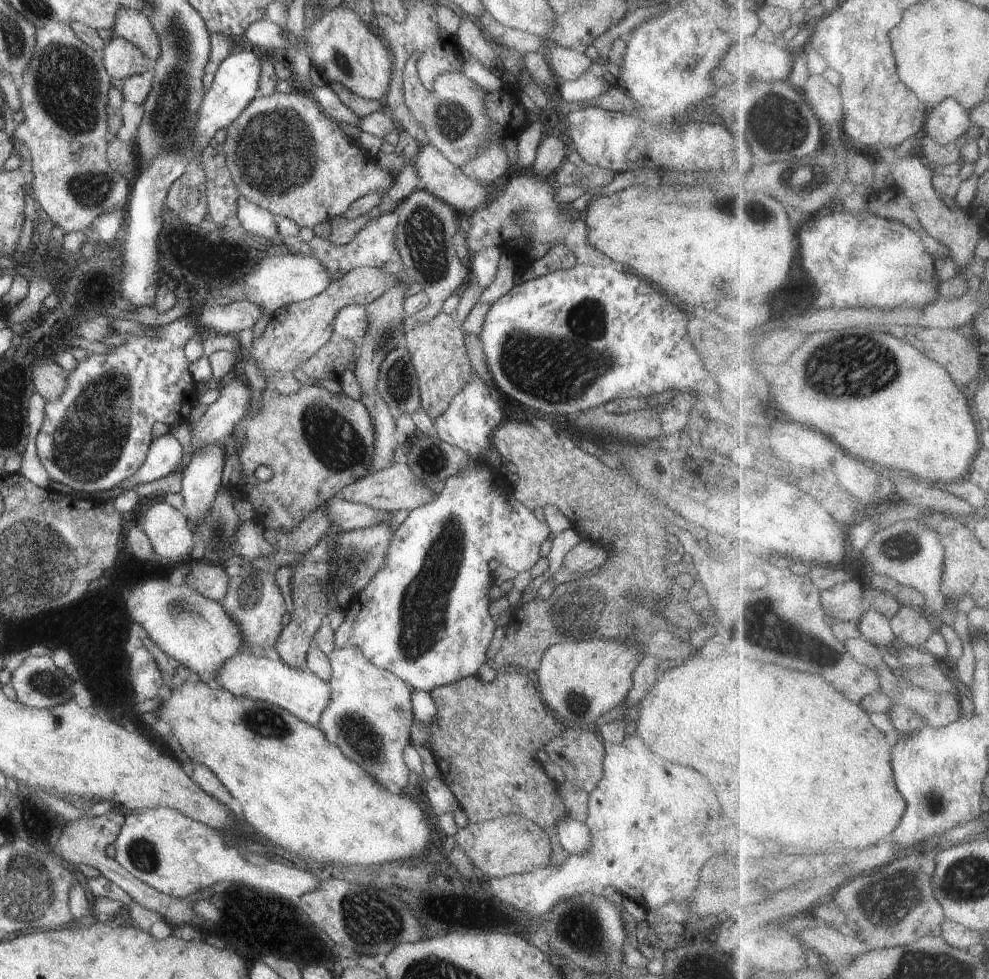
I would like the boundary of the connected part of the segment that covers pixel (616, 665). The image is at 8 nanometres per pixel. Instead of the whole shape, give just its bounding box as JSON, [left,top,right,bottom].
[533,638,645,728]

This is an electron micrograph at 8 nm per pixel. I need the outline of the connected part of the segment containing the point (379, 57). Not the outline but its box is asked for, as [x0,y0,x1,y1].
[302,3,392,101]

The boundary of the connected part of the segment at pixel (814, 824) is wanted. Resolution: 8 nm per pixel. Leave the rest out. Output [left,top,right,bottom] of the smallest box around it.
[636,651,908,852]

